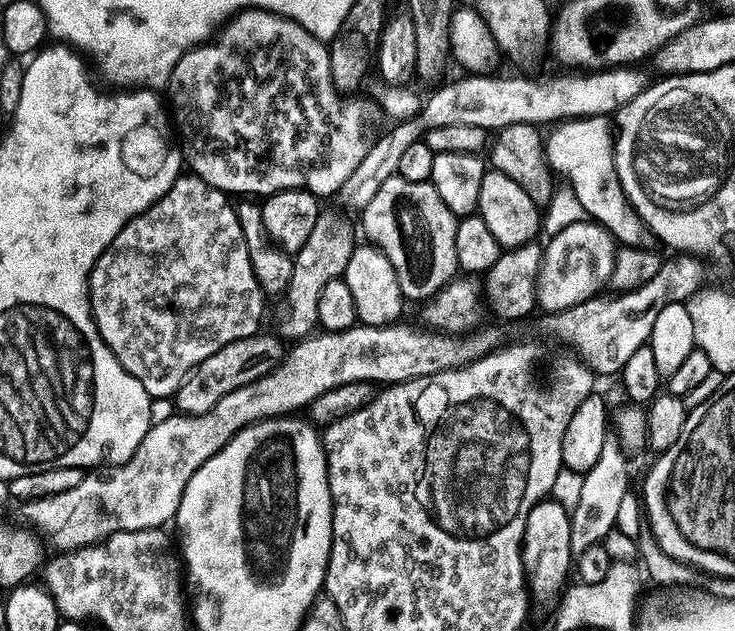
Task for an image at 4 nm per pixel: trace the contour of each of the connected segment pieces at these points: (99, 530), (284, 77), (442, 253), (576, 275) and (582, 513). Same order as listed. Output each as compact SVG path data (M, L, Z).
M402 322L385 324L382 328L360 324L355 328L347 328L344 332L320 330L303 339L297 339L290 347L293 348L289 352L287 349L279 363L262 378L246 386L238 386L238 390L230 390L230 394L218 398L218 403L210 410L206 410L206 414L197 416L171 414L172 416L166 417L165 420L157 419L148 429L146 438L142 438L138 450L134 450L134 454L125 464L109 467L104 470L108 472L102 473L101 476L85 475L84 480L78 482L78 486L74 486L74 490L66 490L62 494L54 494L41 500L23 501L19 505L21 518L26 523L33 524L43 543L57 548L54 550L60 554L77 552L80 548L99 544L101 540L112 536L115 532L164 528L167 520L168 523L175 521L176 511L182 502L182 494L186 490L186 482L194 478L194 470L198 470L202 462L214 458L214 454L218 454L218 450L222 450L222 446L226 446L226 442L230 442L234 434L238 434L250 424L255 424L257 420L271 420L273 416L299 413L301 411L299 408L307 409L318 397L326 394L326 390L334 390L334 386L342 386L346 382L367 380L376 386L387 386L438 374L451 368L460 368L463 364L473 364L487 352L496 351L502 344L500 332L496 328L481 327L476 333L464 336L462 337L464 339L458 342L454 339L457 337L450 334L414 332L403 324Z
M245 8L243 12L237 12L211 39L184 52L182 58L178 58L168 79L166 100L170 105L170 116L174 121L175 131L178 133L182 160L187 167L188 164L192 167L189 168L191 175L202 178L202 182L223 192L229 194L237 192L240 198L256 196L260 196L256 198L267 198L274 195L275 192L281 192L287 188L303 188L305 192L313 192L318 198L335 197L339 187L361 165L362 158L365 158L369 145L374 140L372 119L376 114L378 115L378 112L367 99L365 99L366 101L359 100L359 95L345 94L336 88L331 77L330 58L329 45L323 40L314 38L314 34L310 34L310 30L298 26L298 22L294 22L290 18L279 16L277 12L267 12L261 8Z
M397 175L387 178L362 211L362 218L365 237L390 258L390 266L398 274L398 286L409 301L431 299L457 275L454 238L458 218L442 202L432 183L406 182Z
M592 220L571 224L550 238L544 246L543 265L536 284L537 305L555 314L599 295L612 279L617 251L612 233Z
M609 434L602 442L602 454L588 472L583 473L582 494L579 501L570 511L570 538L573 549L583 550L591 544L599 544L612 529L617 527L616 519L620 516L620 507L628 496L628 460L624 457L625 449L619 435Z

